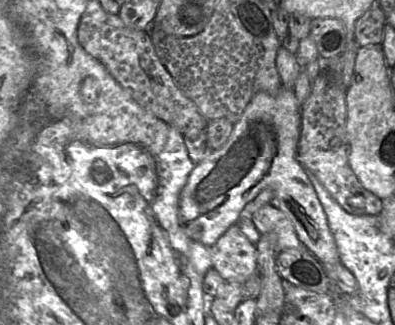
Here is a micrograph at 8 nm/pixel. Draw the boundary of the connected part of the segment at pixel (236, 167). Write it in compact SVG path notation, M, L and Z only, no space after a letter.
M282 86L280 91L276 95L270 95L266 92L258 92L251 99L247 107L245 108L240 119L233 125L233 130L231 135L229 136L226 143L218 150L213 150L208 157L202 160L198 165L196 165L191 172L189 179L180 193L179 197L179 218L184 227L187 235L205 245L206 247L213 247L216 242L225 234L225 232L232 226L236 225L240 220L241 212L245 205L255 199L258 194L264 189L271 189L274 191L275 198L271 202L271 205L274 205L280 211L282 211L286 217L292 223L294 230L299 238L299 240L307 247L307 249L323 264L333 264L340 261L337 245L335 243L333 234L329 228L327 216L323 210L323 207L317 197L315 189L308 178L306 173L306 169L303 164L300 162L298 158L298 145L300 141L301 135L301 127L302 127L302 114L301 114L302 105L298 102L294 88L289 89Z

